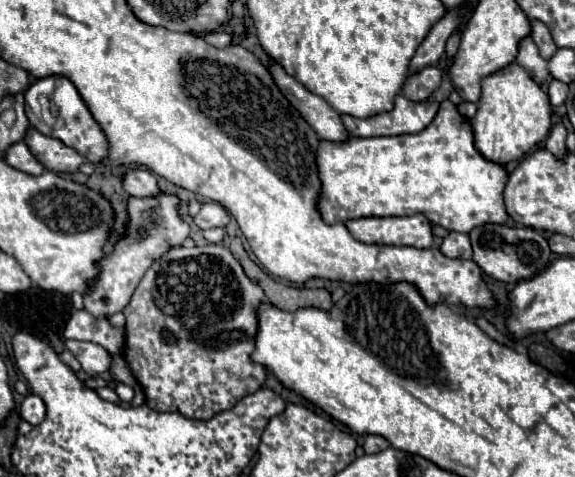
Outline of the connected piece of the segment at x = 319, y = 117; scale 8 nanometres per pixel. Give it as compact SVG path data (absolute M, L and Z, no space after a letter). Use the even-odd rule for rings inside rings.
M273 63L269 71L271 71L275 83L279 85L279 89L291 101L291 105L315 129L319 139L331 141L331 143L343 143L349 139L349 133L341 121L341 115L337 111L333 111L327 105L327 101L309 93L301 83L297 83L291 75L287 75L277 63Z

